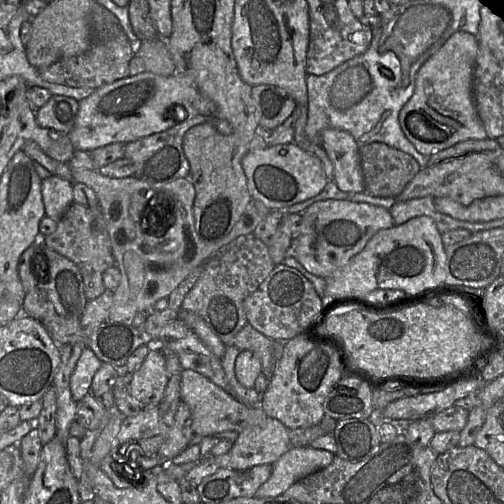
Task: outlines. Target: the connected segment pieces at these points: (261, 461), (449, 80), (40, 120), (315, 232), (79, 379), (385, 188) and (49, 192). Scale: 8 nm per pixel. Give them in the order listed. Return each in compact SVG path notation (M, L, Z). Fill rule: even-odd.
M268 417L260 425L244 429L230 451L213 460L220 468L248 470L257 465L273 465L291 448L289 429Z
M458 31L420 67L417 73L415 91L399 114L403 131L420 153L430 156L461 141L487 138L486 130L477 113L473 98L473 73L478 51L478 36L465 31ZM428 106L451 117L453 123L440 123L435 120L425 111ZM416 113L423 115L428 132L436 134L440 131L436 131L433 128L434 125L445 125L450 129L450 137L445 141L432 141L419 136L409 125L410 116Z
M52 95L51 98L36 110L36 121L42 128L68 134L74 127L79 109L79 101L72 97Z
M350 200L317 201L301 215L304 233L291 240L288 255L294 257L308 272L325 279L360 253L379 230L394 226L390 211L384 207Z
M88 346L83 349L70 378L70 389L76 402L90 393L93 376L102 363Z
M383 142L365 144L359 152L364 192L375 197L397 197L422 168L413 156Z
M53 175L42 180L41 191L47 217L58 221L74 202L73 183Z

